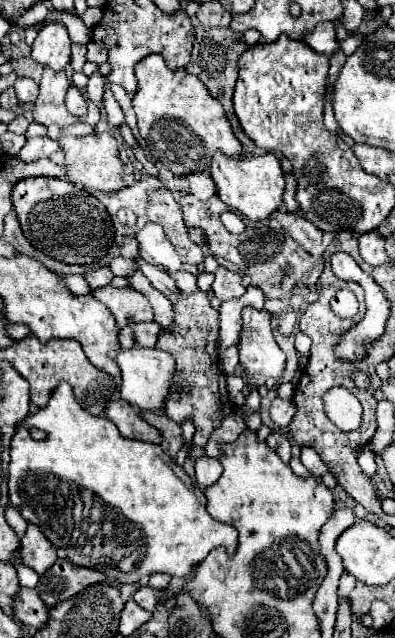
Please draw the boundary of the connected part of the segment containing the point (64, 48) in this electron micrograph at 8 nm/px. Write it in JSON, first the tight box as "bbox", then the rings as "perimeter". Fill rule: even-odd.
{"bbox":[30,24,70,70],"perimeter":[[[46,24],[36,36],[30,56],[52,70],[64,70],[70,62],[70,44],[70,36],[62,24]]]}

